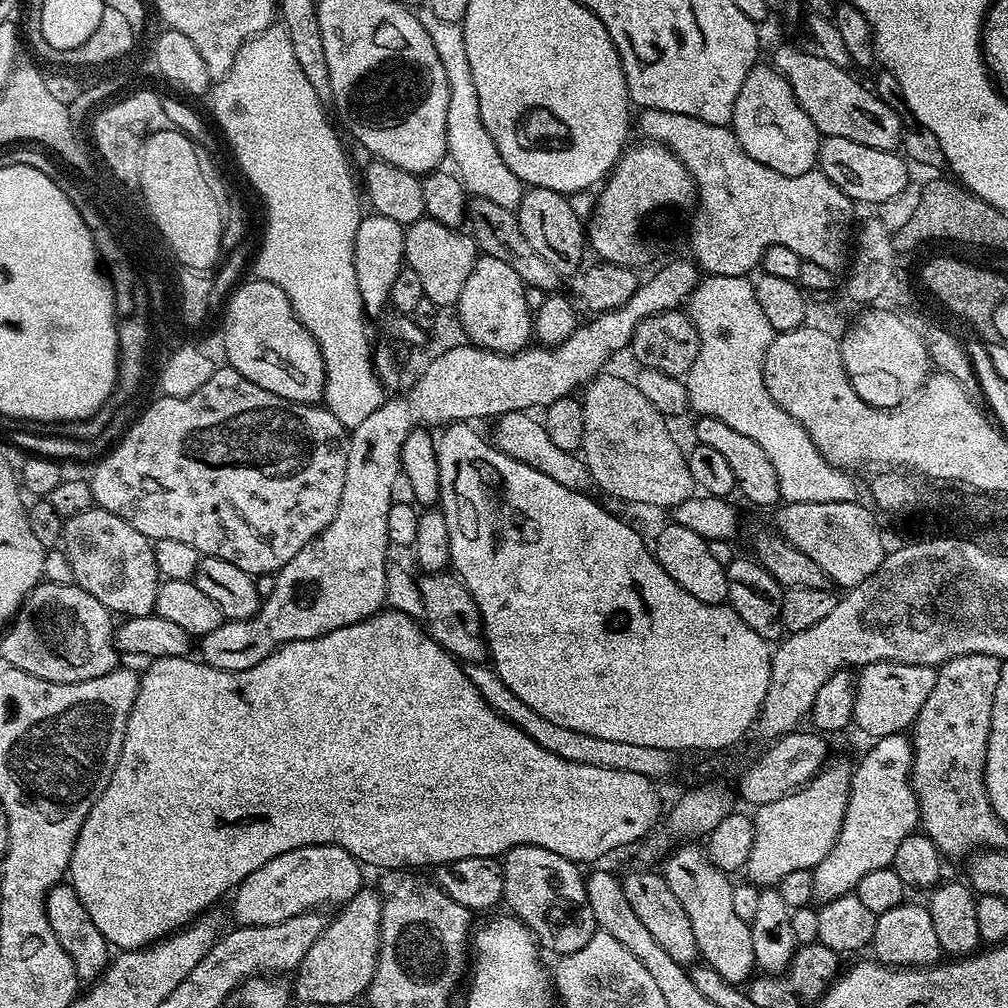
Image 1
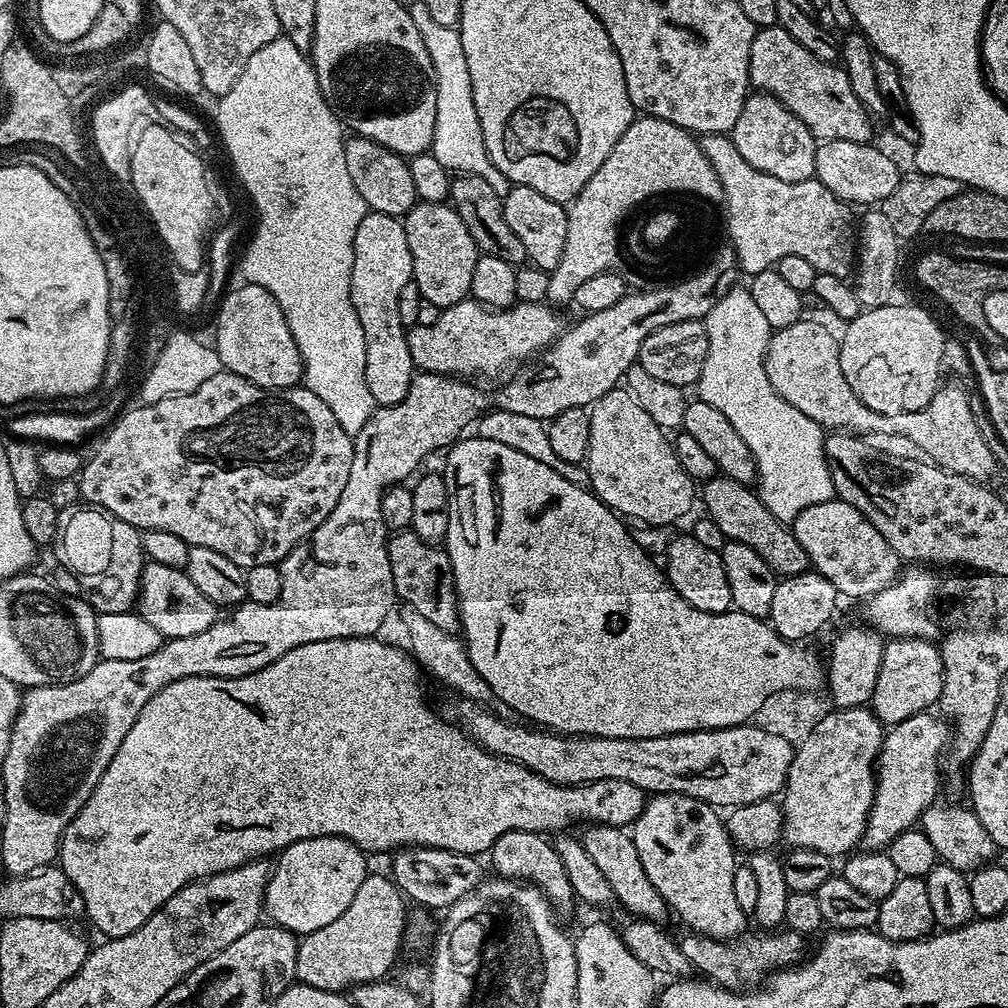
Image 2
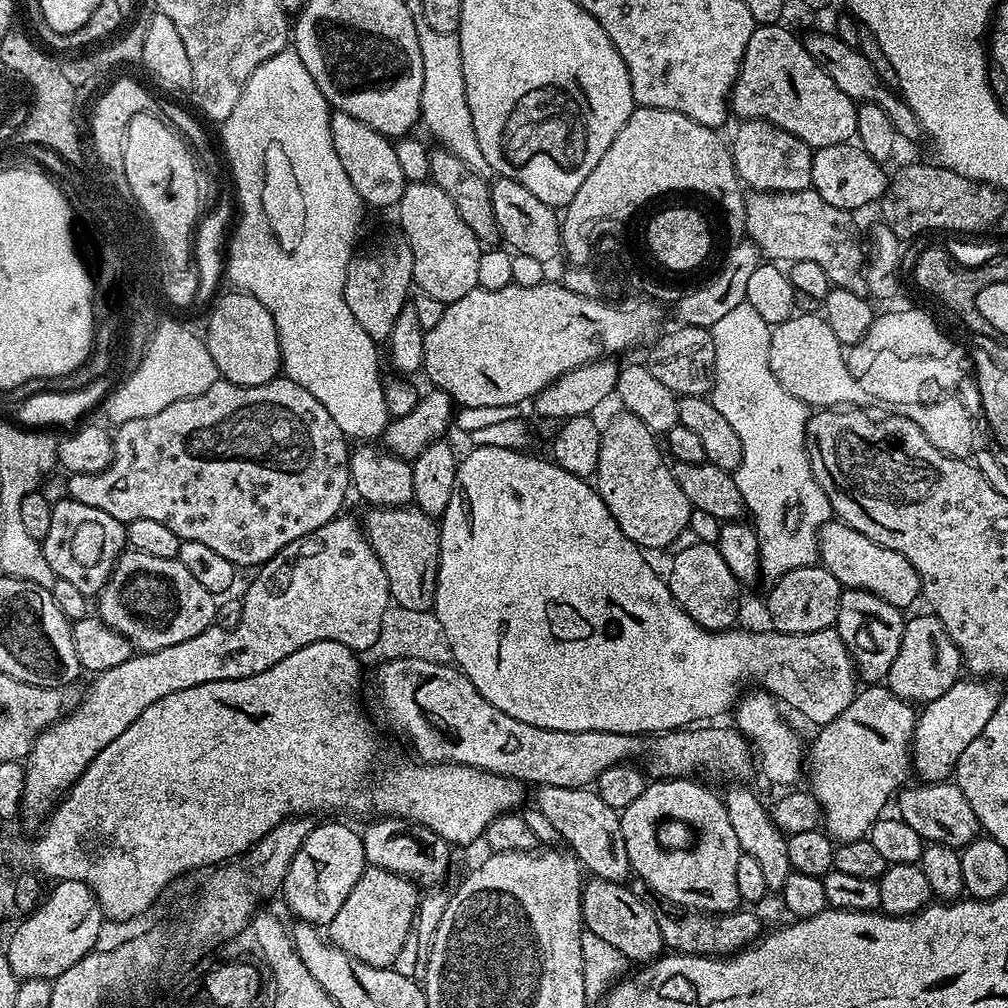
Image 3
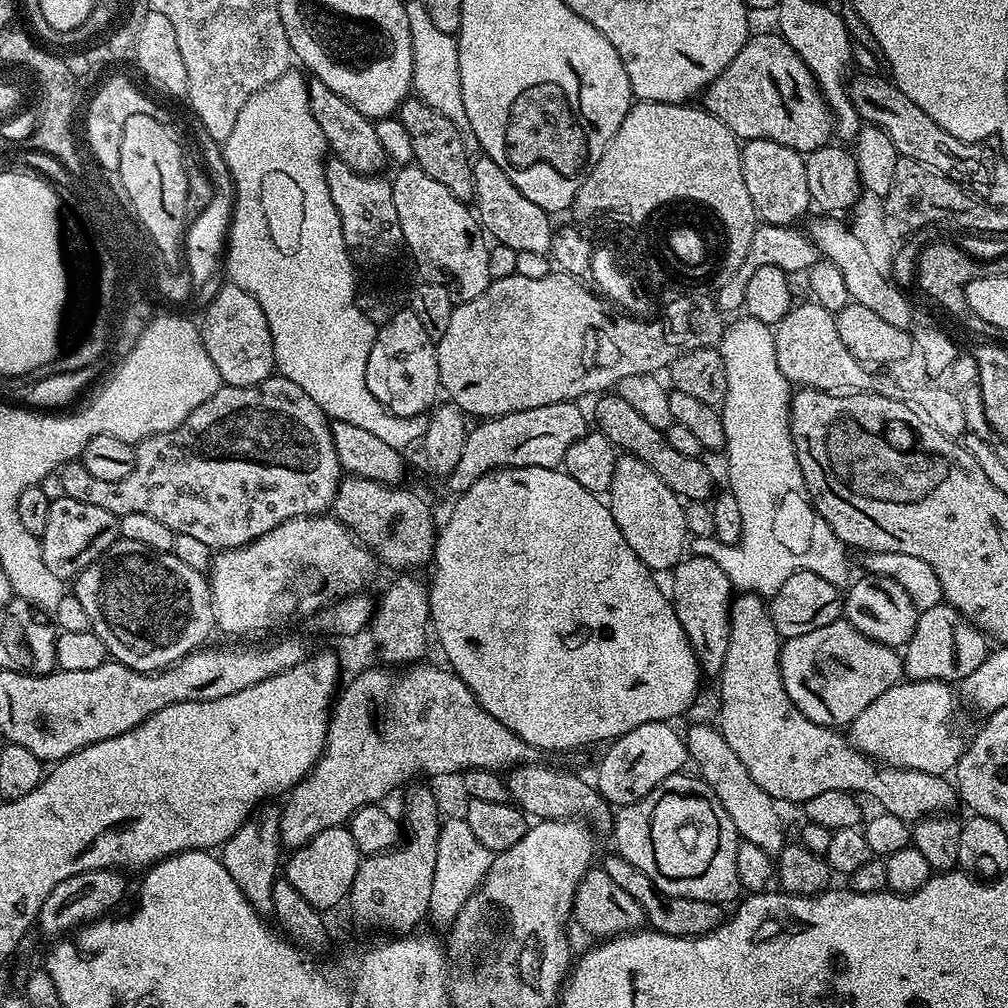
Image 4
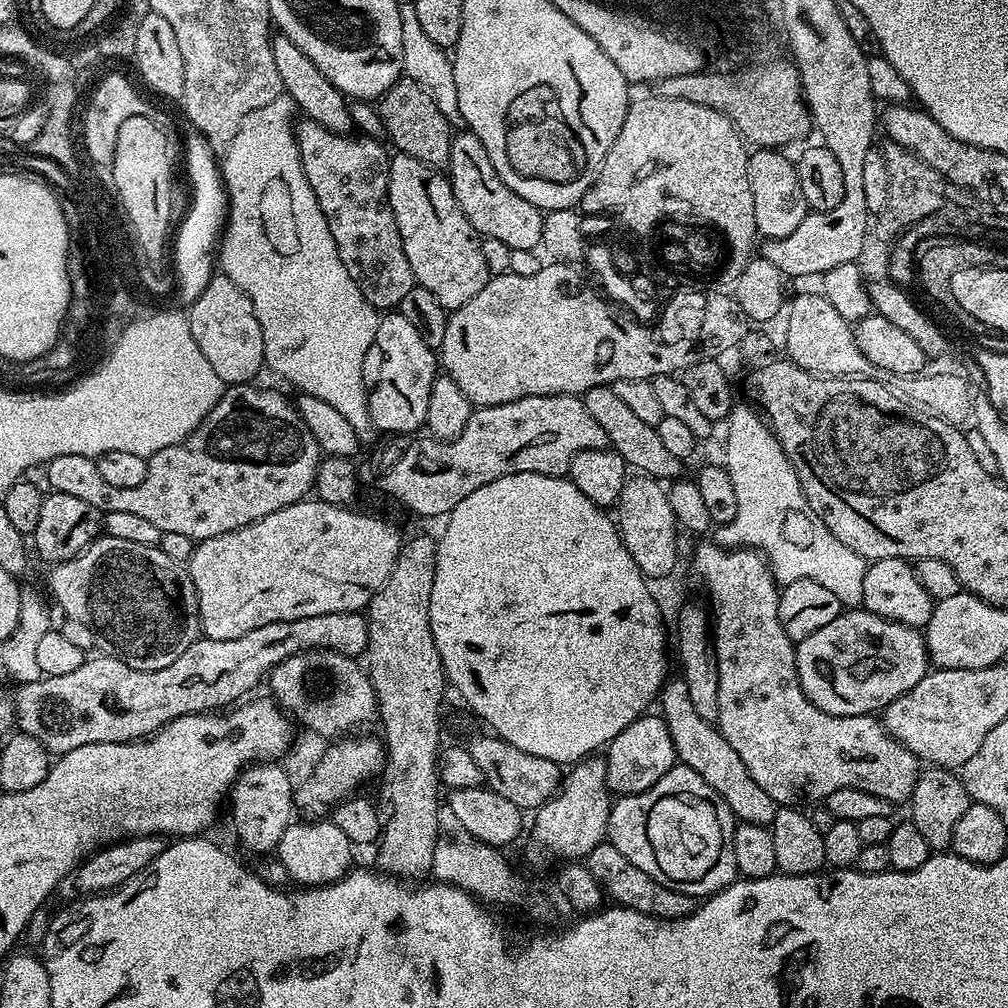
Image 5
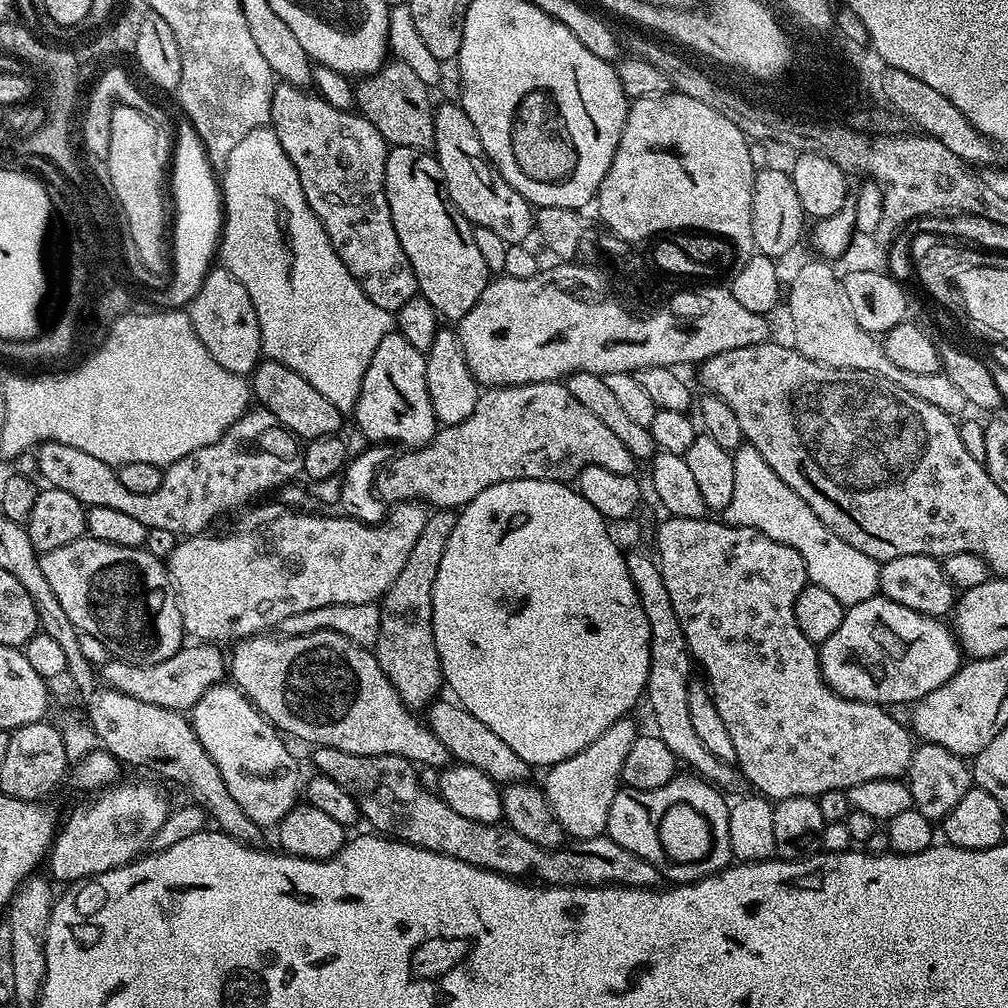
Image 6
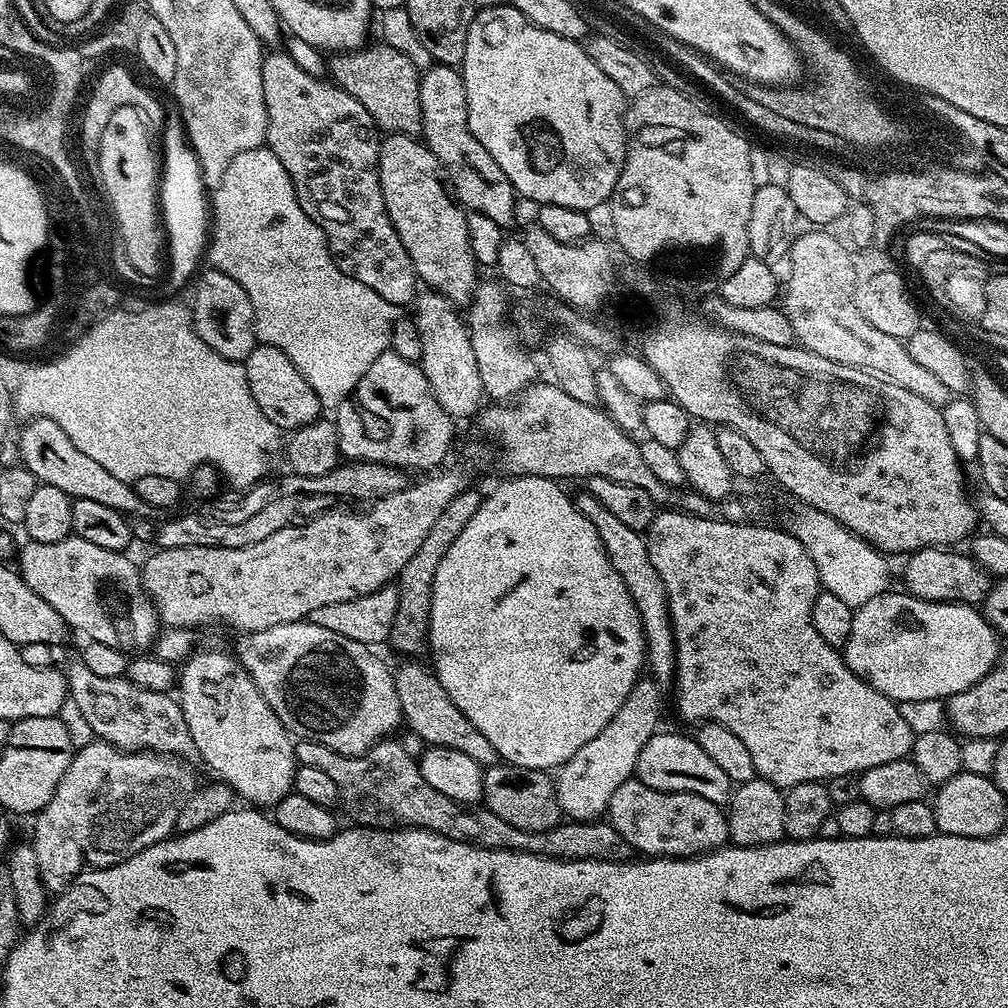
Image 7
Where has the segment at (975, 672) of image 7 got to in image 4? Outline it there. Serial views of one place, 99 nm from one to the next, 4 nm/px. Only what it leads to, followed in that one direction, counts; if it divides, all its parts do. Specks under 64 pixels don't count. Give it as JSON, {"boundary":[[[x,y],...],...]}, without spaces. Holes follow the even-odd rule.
{"boundary":[[[841,618],[830,622],[830,626],[810,630],[810,634],[787,637],[780,645],[780,677],[790,702],[810,722],[840,730],[851,726],[878,694],[886,694],[890,686],[901,683],[905,674],[897,649],[871,640]]]}

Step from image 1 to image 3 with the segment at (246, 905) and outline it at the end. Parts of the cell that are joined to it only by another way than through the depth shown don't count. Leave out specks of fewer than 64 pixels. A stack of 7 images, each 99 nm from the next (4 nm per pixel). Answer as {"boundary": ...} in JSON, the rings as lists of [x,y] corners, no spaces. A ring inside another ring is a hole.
{"boundary":[[[317,823],[298,854],[294,854],[294,862],[290,862],[282,897],[297,921],[326,926],[338,914],[342,902],[346,902],[350,890],[354,890],[354,882],[362,878],[365,867],[362,835],[357,829],[355,832],[348,824]]]}

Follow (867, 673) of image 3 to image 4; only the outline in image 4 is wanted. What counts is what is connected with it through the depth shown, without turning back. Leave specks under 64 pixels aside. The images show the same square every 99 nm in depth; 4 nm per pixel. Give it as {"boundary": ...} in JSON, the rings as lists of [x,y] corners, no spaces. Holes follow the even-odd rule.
{"boundary":[[[863,575],[857,580],[855,577],[843,593],[843,619],[850,621],[858,631],[866,634],[871,640],[877,640],[889,648],[903,649],[914,634],[920,612],[914,606],[914,602],[910,602],[910,594],[906,594],[906,590],[902,590],[902,586],[894,582],[894,578]]]}

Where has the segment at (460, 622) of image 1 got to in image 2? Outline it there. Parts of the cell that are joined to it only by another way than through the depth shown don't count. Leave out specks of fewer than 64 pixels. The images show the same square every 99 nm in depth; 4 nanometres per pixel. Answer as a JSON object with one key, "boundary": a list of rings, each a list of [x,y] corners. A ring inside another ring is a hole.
{"boundary":[[[396,530],[388,537],[388,553],[399,603],[418,610],[418,614],[434,622],[438,630],[459,633],[460,601],[456,595],[456,583],[447,551],[443,547],[428,544],[410,530]]]}

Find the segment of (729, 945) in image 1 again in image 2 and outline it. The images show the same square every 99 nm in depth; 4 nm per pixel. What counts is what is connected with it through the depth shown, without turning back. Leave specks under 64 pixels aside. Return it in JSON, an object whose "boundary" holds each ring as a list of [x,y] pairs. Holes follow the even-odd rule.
{"boundary":[[[676,792],[656,794],[645,803],[642,814],[630,826],[630,835],[642,858],[642,866],[654,882],[654,890],[662,894],[673,913],[680,915],[685,929],[697,936],[708,936],[711,940],[735,940],[745,931],[746,913],[734,895],[734,874],[738,867],[737,849],[728,834],[725,821],[720,820],[721,813],[711,804],[695,800],[689,796],[679,796]]]}

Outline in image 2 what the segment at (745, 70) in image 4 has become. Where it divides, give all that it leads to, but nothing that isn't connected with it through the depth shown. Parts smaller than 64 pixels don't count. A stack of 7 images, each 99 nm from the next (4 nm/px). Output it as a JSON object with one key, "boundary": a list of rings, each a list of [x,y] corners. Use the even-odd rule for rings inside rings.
{"boundary":[[[773,26],[757,31],[750,46],[748,82],[753,89],[778,98],[786,110],[803,122],[817,142],[841,140],[867,144],[873,139],[874,121],[862,102],[854,98],[850,78],[843,67],[839,63],[827,64],[814,58],[814,54],[810,54],[802,42],[794,42],[784,28]]]}

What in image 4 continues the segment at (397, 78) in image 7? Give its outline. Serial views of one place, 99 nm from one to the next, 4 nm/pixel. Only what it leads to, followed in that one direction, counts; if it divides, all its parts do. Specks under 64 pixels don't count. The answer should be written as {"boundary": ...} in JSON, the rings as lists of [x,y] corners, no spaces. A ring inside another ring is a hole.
{"boundary":[[[409,98],[400,106],[398,118],[402,126],[406,126],[407,133],[410,134],[410,146],[414,146],[412,159],[415,167],[420,168],[434,182],[442,182],[454,194],[454,198],[468,202],[474,197],[474,178],[472,177],[472,160],[470,159],[470,149],[462,142],[462,134],[434,106],[426,106],[419,98]]]}

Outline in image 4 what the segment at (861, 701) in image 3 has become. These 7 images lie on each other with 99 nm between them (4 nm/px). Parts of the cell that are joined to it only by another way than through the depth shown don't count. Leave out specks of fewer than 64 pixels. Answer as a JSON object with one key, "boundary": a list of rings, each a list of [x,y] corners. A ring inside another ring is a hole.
{"boundary":[[[905,679],[899,684],[890,686],[890,690],[886,690],[886,694],[878,694],[878,698],[874,698],[874,702],[870,702],[870,706],[866,706],[866,710],[862,710],[862,714],[858,714],[858,718],[854,718],[854,722],[850,726],[850,739],[852,745],[859,752],[864,752],[873,760],[890,768],[917,768],[926,774],[934,774],[935,776],[947,777],[949,773],[955,769],[956,763],[960,760],[961,754],[966,747],[965,737],[960,737],[960,732],[956,729],[956,700],[957,693],[954,691],[951,683],[942,680],[909,680]]]}

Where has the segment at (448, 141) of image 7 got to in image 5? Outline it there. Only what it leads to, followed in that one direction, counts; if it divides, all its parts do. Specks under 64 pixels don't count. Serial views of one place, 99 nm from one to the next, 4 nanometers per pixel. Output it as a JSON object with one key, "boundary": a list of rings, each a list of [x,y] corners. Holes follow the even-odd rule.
{"boundary":[[[461,130],[453,135],[446,175],[462,214],[466,214],[470,226],[474,226],[479,236],[485,240],[498,238],[498,242],[510,246],[512,250],[540,248],[544,212],[526,202],[522,194],[514,194],[514,190],[502,182],[498,170],[494,170],[494,162],[490,162],[490,154],[486,154],[486,146],[478,142],[473,132]]]}

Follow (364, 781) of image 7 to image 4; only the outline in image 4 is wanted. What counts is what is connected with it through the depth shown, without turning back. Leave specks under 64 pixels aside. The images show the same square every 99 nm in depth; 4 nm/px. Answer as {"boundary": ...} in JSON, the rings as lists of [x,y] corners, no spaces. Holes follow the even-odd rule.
{"boundary":[[[618,854],[611,855],[602,861],[604,871],[606,874],[610,874],[610,877],[614,878],[614,881],[618,882],[618,885],[622,886],[635,902],[640,904],[644,911],[645,921],[655,931],[667,936],[705,936],[707,932],[712,932],[717,926],[724,923],[726,912],[721,905],[706,902],[702,898],[667,896],[654,887],[650,878],[646,878],[646,874],[642,874],[642,870],[638,870],[638,866],[634,866],[634,862],[622,858]]]}

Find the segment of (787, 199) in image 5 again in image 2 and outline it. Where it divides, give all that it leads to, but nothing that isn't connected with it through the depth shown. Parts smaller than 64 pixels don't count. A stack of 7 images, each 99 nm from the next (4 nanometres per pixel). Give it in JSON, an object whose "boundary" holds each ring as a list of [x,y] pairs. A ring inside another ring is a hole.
{"boundary":[[[756,90],[749,95],[730,135],[734,146],[738,146],[738,154],[742,154],[754,170],[762,170],[762,174],[774,174],[774,178],[782,178],[782,182],[802,182],[815,177],[817,140],[798,117],[767,92]]]}

